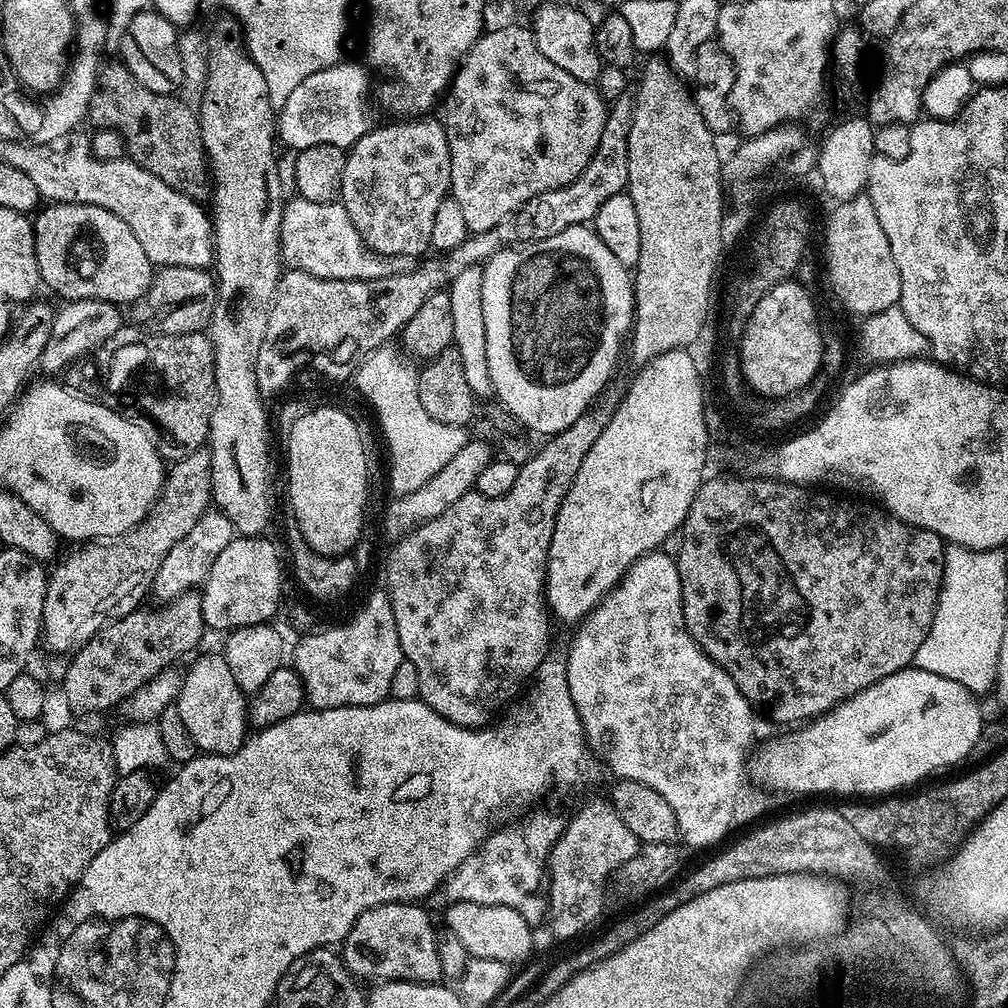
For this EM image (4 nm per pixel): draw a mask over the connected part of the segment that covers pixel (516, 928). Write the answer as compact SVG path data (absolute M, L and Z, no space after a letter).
M462 902L448 904L448 913L444 916L443 923L462 941L462 946L466 946L469 957L494 958L498 962L515 966L519 960L524 960L532 952L532 932L533 925L518 914L510 906L486 906L485 904L475 904L474 902Z

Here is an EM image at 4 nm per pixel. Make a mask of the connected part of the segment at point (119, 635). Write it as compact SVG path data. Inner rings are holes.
M196 592L184 593L169 601L163 611L148 612L140 608L107 624L71 657L73 660L64 674L64 696L69 706L80 712L104 712L115 704L123 705L146 682L152 681L162 670L173 667L177 663L175 660L192 651L206 633L200 597Z

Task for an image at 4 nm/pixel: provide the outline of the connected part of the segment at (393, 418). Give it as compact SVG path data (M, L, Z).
M385 346L371 352L356 369L354 381L380 419L380 428L388 443L388 456L392 459L388 480L392 483L392 492L399 497L418 490L434 478L454 458L454 454L466 446L470 433L467 427L446 426L438 422L438 418L430 418L430 414L426 414L422 398L418 398L417 369L407 364L409 361L399 347L392 347Z

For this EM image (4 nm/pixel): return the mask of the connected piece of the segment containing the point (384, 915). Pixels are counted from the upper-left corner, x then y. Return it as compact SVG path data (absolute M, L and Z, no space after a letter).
M416 902L406 904L379 904L377 908L366 910L354 922L350 934L342 941L342 959L345 968L357 978L365 976L368 982L385 980L410 980L413 984L435 984L441 979L436 945L437 929L432 928L432 920L420 909Z

